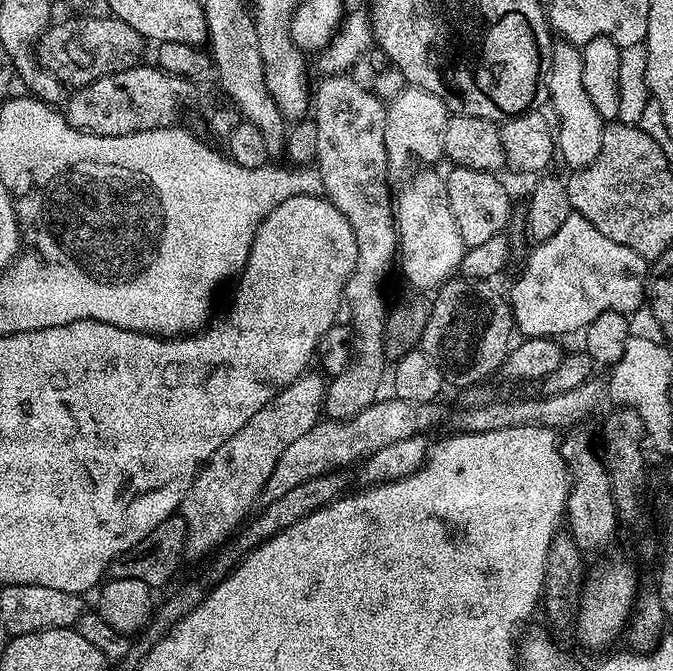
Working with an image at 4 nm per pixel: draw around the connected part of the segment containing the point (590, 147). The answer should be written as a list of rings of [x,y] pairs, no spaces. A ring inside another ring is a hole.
[[[565,47],[564,60],[560,60],[552,68],[552,77],[547,77],[546,88],[552,91],[552,108],[560,115],[558,124],[558,156],[569,164],[569,169],[576,170],[581,166],[591,166],[600,158],[604,145],[606,121],[594,110],[594,102],[584,89],[582,82],[582,52],[579,47]]]

